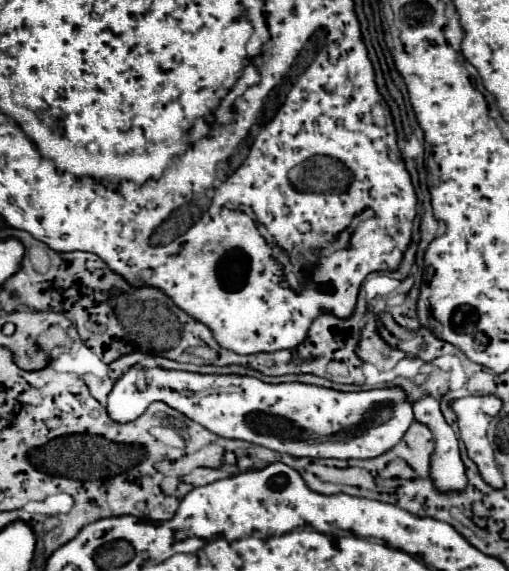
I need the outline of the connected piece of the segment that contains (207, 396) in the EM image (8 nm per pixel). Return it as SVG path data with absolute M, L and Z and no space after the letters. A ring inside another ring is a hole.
M140 365L132 367L122 375L122 379L114 385L108 395L108 415L116 423L130 423L138 419L146 407L154 401L164 401L166 405L178 409L188 419L200 423L208 431L226 437L226 439L244 439L254 445L268 447L278 453L288 453L294 457L310 457L310 459L372 459L388 449L392 449L406 429L410 427L410 419L414 419L412 403L402 387L384 387L384 389L370 389L370 391L356 391L344 393L328 387L306 385L306 383L264 383L256 377L248 375L200 375L200 373L186 373L186 371L164 371L164 369L150 369L144 371ZM360 427L358 433L354 429Z

